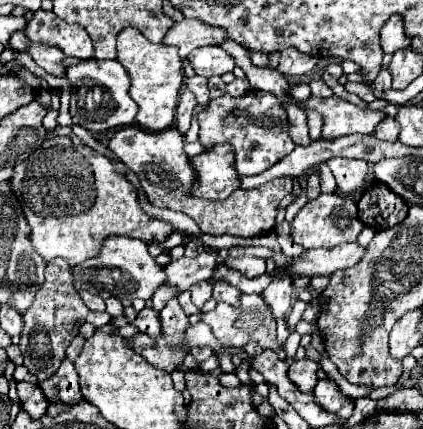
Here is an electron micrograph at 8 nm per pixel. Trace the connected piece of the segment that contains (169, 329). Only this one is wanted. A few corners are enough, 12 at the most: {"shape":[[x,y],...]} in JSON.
{"shape":[[170,298],[160,312],[162,336],[128,344],[152,366],[174,372],[186,350],[188,316]]}

